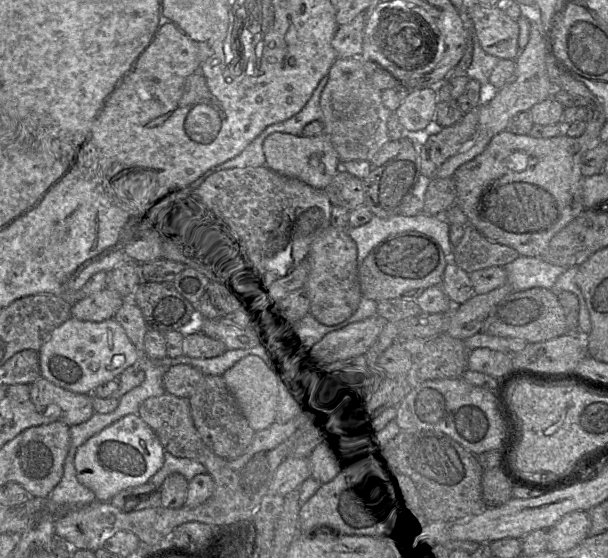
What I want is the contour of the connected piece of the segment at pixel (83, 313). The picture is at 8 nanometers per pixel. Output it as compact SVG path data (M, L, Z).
M104 288L85 297L79 297L71 307L71 317L82 321L101 322L114 318L124 303L118 293Z

